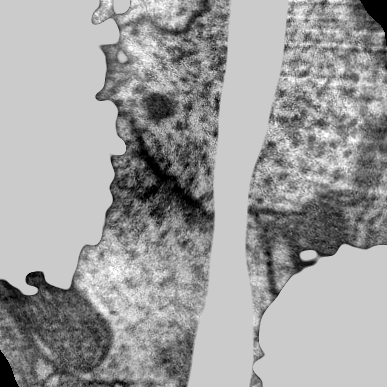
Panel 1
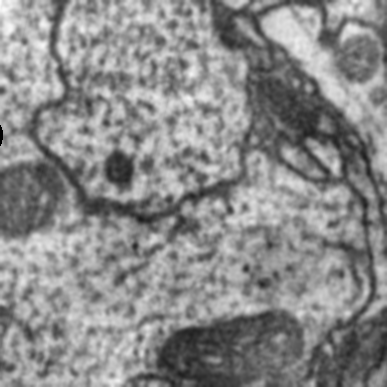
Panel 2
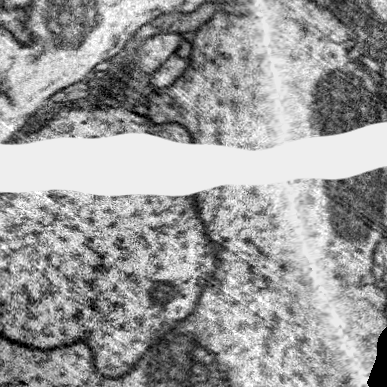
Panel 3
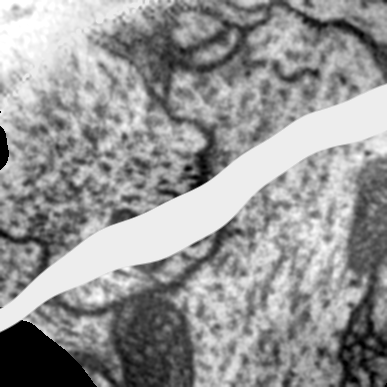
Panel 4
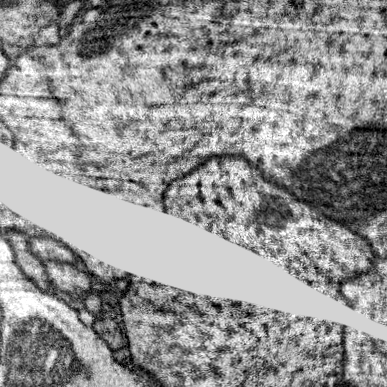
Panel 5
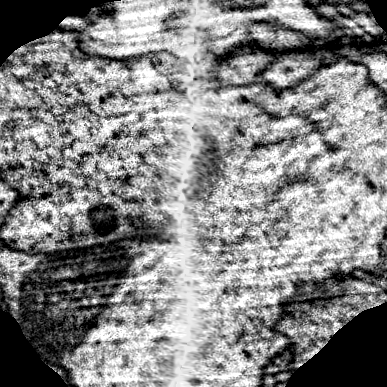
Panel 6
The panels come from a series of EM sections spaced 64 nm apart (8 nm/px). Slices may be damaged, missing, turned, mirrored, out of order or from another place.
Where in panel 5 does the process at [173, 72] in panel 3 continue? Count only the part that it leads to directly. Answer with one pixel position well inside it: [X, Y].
[47, 248]

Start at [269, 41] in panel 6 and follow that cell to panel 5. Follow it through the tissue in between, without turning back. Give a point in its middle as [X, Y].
[33, 268]

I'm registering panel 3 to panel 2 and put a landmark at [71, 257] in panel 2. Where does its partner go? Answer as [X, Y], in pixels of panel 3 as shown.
[251, 337]

